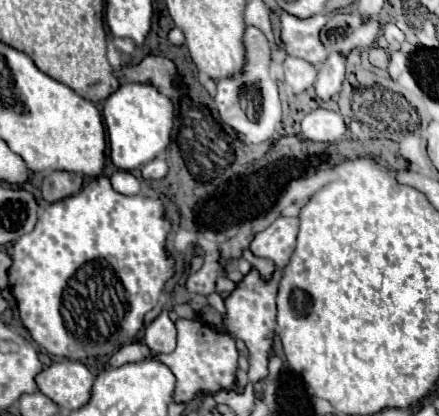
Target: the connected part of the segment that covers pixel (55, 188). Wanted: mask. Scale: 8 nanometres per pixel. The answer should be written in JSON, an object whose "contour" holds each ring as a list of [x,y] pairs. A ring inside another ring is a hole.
{"contour":[[[54,171],[48,177],[44,177],[42,181],[42,197],[48,203],[66,199],[74,193],[78,193],[82,189],[82,175],[78,173],[66,173],[66,171]]]}

